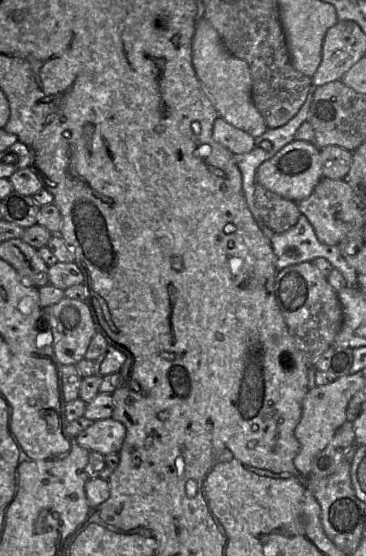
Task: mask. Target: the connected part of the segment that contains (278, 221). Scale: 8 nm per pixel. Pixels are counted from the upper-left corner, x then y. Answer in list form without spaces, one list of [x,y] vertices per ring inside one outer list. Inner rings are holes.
[[[256,182],[255,206],[263,223],[276,233],[292,228],[301,215],[298,203],[288,200]]]

